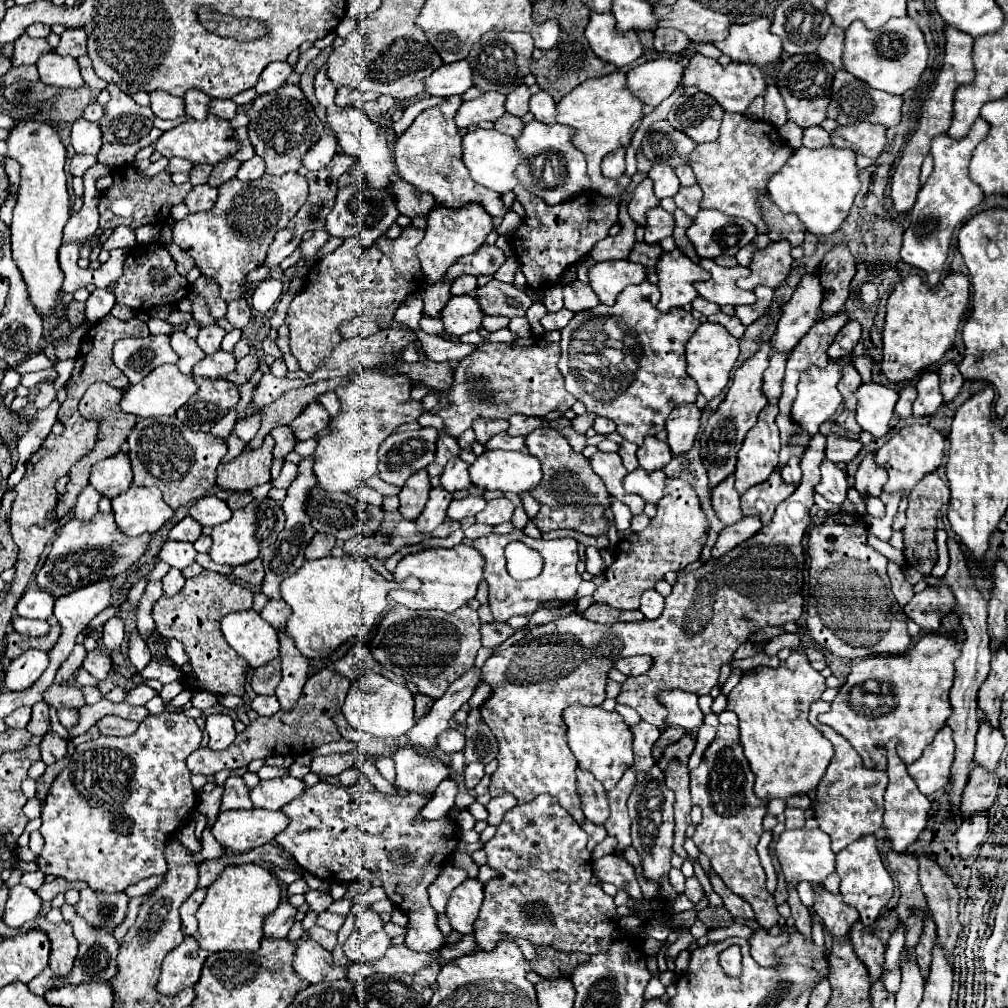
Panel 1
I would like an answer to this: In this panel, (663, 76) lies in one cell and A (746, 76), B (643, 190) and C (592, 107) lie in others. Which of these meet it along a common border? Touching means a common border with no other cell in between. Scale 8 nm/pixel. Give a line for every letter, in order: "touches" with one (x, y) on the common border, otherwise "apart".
A: touches (682, 75)
B: apart
C: touches (631, 92)

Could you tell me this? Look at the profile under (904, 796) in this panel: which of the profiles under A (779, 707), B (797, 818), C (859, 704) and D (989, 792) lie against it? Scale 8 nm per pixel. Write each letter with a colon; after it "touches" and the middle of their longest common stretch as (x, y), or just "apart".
A: apart
B: apart
C: touches (896, 751)
D: apart

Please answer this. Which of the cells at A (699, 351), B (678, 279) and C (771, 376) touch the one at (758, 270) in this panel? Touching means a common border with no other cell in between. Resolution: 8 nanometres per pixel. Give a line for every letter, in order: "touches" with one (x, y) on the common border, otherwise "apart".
A: apart
B: apart
C: apart

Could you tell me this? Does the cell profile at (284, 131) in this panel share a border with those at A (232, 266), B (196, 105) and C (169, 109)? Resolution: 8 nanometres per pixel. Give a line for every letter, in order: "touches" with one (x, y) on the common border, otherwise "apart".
A: touches (281, 174)
B: apart
C: apart

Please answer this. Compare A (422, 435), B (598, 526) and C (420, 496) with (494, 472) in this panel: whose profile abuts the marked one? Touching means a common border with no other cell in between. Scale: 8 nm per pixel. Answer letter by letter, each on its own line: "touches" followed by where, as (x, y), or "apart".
A: apart
B: touches (540, 468)
C: apart

